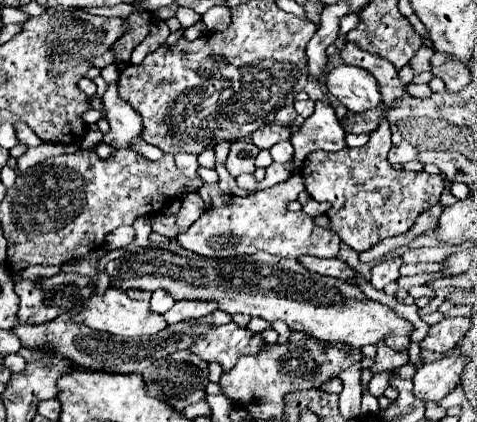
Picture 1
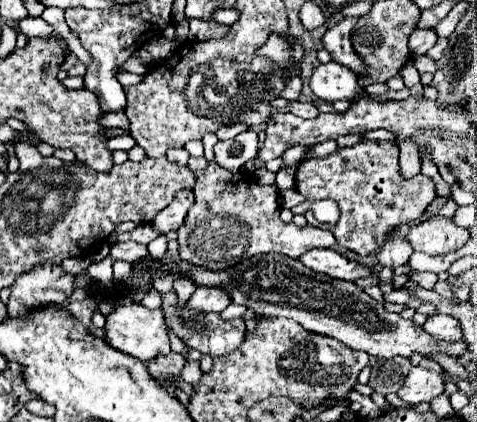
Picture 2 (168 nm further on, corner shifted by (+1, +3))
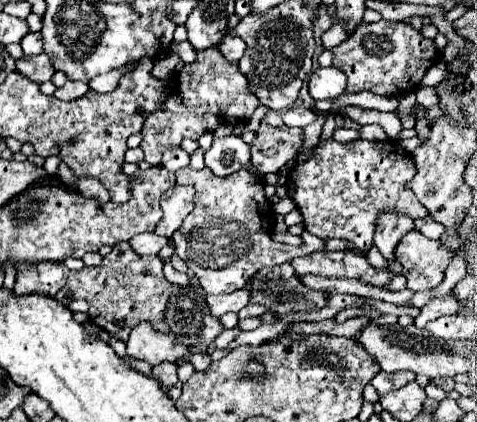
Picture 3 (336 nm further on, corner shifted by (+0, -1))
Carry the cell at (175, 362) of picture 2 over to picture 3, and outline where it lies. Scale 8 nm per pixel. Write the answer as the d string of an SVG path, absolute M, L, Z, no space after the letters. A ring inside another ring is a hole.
M161 362L159 366L153 368L153 374L155 378L161 380L161 386L163 388L173 388L177 384L177 364L171 364L171 362Z

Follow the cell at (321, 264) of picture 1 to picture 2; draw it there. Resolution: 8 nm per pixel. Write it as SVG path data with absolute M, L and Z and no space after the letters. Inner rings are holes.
M332 248L308 250L298 260L314 272L322 272L322 274L328 274L332 278L350 280L350 282L354 282L358 278L364 278L364 276L370 276L370 272L372 272L368 266L356 264L354 260L344 258L342 254L334 252Z

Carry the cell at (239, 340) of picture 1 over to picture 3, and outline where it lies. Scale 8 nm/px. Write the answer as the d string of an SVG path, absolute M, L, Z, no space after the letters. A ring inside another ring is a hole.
M121 242L113 246L99 266L83 266L79 272L71 272L65 288L61 288L55 298L65 306L75 298L87 300L91 322L121 340L127 340L135 324L149 320L159 332L179 338L191 336L191 344L211 344L223 332L223 324L209 314L205 296L193 286L183 288L171 284L165 280L161 268L161 258L137 256L127 242Z

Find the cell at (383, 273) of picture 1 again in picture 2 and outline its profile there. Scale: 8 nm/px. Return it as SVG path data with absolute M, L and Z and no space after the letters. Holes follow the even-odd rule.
M392 232L392 236L388 236L388 240L384 242L384 246L382 246L380 252L378 252L378 262L380 262L382 266L398 268L398 266L406 264L410 256L412 256L412 246L410 246L410 242L408 242L404 236Z

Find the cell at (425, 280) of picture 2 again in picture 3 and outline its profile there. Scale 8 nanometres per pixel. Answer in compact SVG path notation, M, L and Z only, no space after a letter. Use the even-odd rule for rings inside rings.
M419 230L407 232L397 246L397 262L403 266L403 274L407 276L409 290L431 290L443 280L443 272L449 266L455 250L447 248L441 240L431 240L423 236Z

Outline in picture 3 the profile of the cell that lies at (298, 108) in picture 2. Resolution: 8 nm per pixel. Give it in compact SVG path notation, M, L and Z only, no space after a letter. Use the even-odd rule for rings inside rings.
M289 108L283 112L283 122L287 126L297 126L297 128L305 128L307 124L311 124L315 120L315 112L309 108Z

